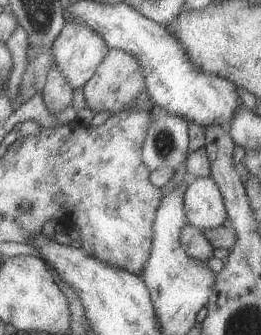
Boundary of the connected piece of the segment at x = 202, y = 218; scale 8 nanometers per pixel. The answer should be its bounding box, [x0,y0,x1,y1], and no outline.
[184,176,228,229]

